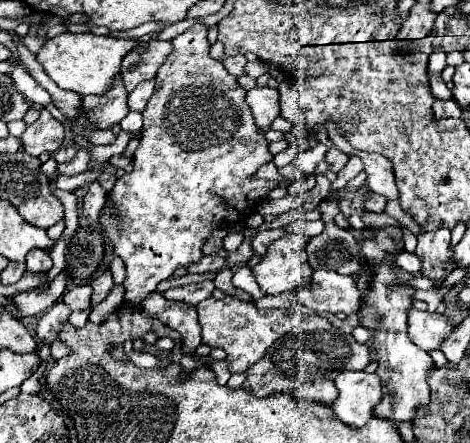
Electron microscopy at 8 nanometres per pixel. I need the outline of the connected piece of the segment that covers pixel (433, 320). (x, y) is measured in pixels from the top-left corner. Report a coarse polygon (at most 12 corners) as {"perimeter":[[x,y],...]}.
{"perimeter":[[407,312],[409,338],[429,352],[453,326],[437,312]]}

